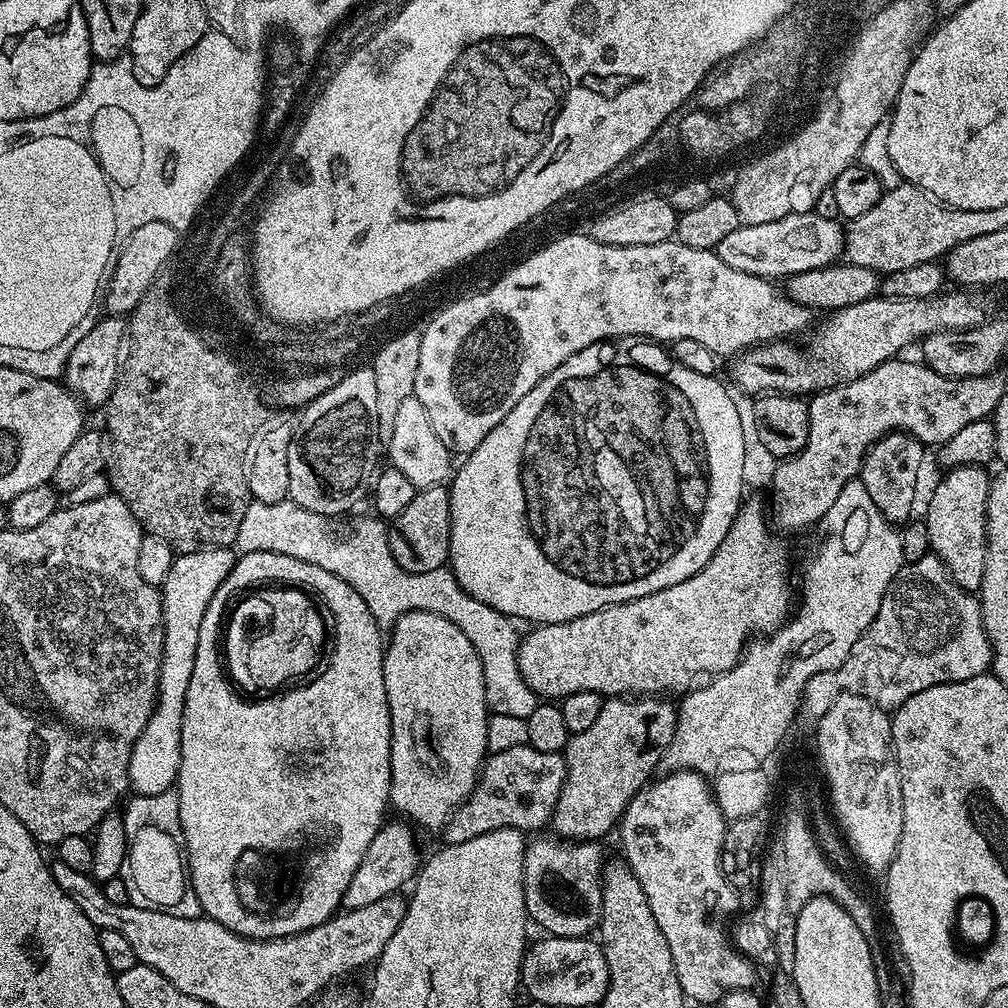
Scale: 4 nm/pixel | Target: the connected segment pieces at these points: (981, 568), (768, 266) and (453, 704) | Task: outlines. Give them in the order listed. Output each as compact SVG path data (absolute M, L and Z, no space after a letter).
M971 464L961 468L949 468L936 484L928 500L928 513L922 516L930 534L930 549L940 557L948 575L960 588L979 589L982 574L986 570L988 549L988 485L990 476L983 467Z
M790 213L786 218L761 224L741 223L730 234L726 234L714 251L726 266L742 270L742 274L760 276L763 280L783 281L802 270L818 270L827 264L837 263L844 250L845 229L840 228L839 219L820 217L818 213Z
M407 612L391 625L390 632L392 640L390 636L384 654L384 681L392 727L390 804L402 815L409 816L404 818L417 829L440 830L474 790L480 769L490 752L487 746L490 713L484 689L484 667L478 658L478 650L470 646L470 638L466 638L454 622L433 612Z

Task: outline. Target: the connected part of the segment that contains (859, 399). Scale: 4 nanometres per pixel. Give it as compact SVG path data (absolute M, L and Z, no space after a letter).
M900 362L880 364L865 376L851 380L848 384L837 384L835 388L825 388L808 400L810 434L806 438L806 446L798 454L781 459L777 463L780 465L772 472L770 520L781 533L796 532L799 528L810 527L811 524L812 527L819 525L826 510L834 506L842 486L859 477L864 456L872 449L872 444L886 434L904 432L925 446L945 444L950 438L954 438L954 434L958 434L958 430L962 430L962 426L970 426L991 417L1006 391L1006 384L1000 374L968 376L964 380L957 380L930 370L923 362L896 363Z

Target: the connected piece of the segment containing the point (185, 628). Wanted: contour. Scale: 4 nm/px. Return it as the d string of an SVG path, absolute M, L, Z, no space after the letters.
M231 547L227 548L197 548L194 552L182 552L179 553L173 559L170 566L170 574L166 574L163 584L159 585L160 601L162 602L162 614L164 615L164 653L162 654L162 662L160 663L160 687L158 689L158 703L156 705L156 711L152 713L152 719L148 721L144 732L134 742L132 747L132 753L128 759L128 778L130 781L131 791L134 793L141 792L141 797L147 798L153 795L154 790L156 792L167 792L176 783L176 776L180 773L180 739L182 738L182 714L184 713L184 703L186 702L186 694L188 693L188 687L190 686L190 678L194 674L194 658L198 654L200 647L198 646L198 634L202 630L202 618L206 618L206 610L210 606L210 602L214 598L214 594L218 590L218 586L222 586L222 582L230 574L230 570L236 565L237 557L234 555Z

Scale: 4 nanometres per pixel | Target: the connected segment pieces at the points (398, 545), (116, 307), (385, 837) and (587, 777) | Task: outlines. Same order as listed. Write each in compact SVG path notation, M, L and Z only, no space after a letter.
M431 484L429 488L417 491L414 498L410 498L410 506L402 510L396 519L391 521L388 529L390 554L394 554L394 562L402 566L402 570L414 574L426 574L426 570L438 570L448 564L448 547L450 546L450 494L444 484Z
M146 222L146 226L138 226L138 230L130 234L111 265L110 279L102 296L103 307L109 313L128 314L136 308L142 294L146 294L148 287L156 281L158 273L163 269L160 267L171 258L176 248L176 236L177 229L171 228L166 222Z
M388 822L378 830L378 834L374 834L374 842L370 842L366 854L362 854L362 862L358 862L358 870L350 878L350 886L346 886L345 909L370 906L370 902L378 902L378 898L395 896L404 883L407 885L415 877L421 867L422 856L416 853L417 833L407 823L404 824Z
M659 695L605 699L602 711L592 725L587 730L569 735L562 753L566 762L566 782L550 821L550 828L556 831L553 833L557 837L568 842L596 842L601 839L599 836L606 835L611 828L613 831L619 825L628 803L653 779L652 771L661 767L666 750L674 738L678 708L668 700L671 699Z

